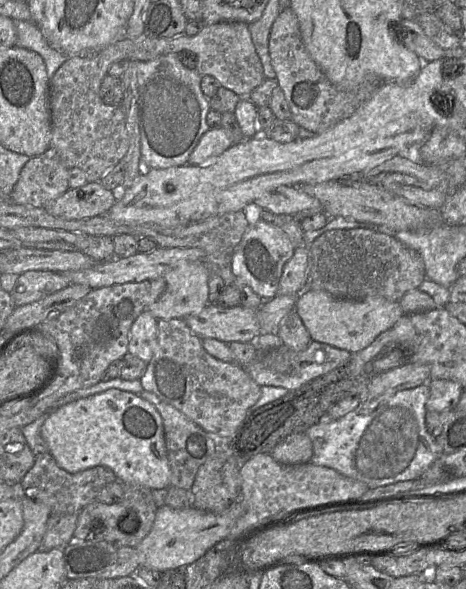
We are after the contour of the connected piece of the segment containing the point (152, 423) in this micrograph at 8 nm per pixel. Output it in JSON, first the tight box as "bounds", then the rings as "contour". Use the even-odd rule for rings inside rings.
{"bounds":[40,389,171,489],"contour":[[[108,389],[61,405],[45,416],[40,434],[49,454],[69,473],[105,466],[115,473],[118,481],[150,489],[171,486],[162,417],[151,403],[137,394]]]}

